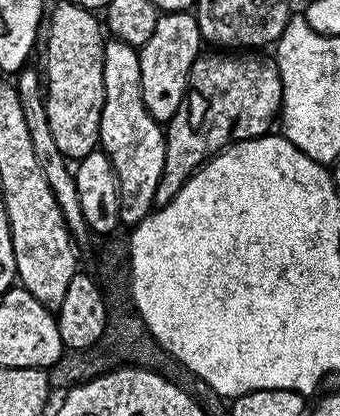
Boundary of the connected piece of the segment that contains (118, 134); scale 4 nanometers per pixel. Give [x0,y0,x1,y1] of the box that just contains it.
[99,38,165,229]

